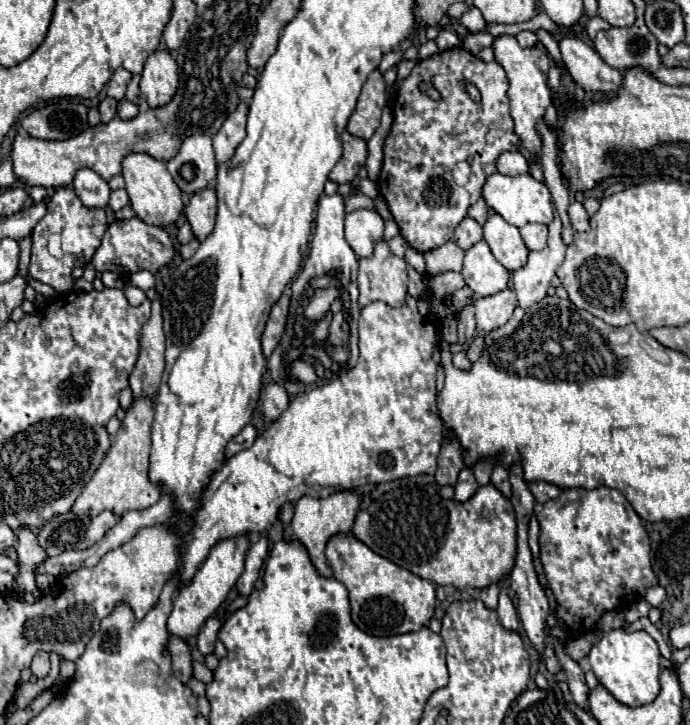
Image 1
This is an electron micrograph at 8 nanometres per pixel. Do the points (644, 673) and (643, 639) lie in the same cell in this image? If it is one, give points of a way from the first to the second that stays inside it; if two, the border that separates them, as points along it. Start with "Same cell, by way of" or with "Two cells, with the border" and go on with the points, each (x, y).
Same cell, by way of (637, 656)

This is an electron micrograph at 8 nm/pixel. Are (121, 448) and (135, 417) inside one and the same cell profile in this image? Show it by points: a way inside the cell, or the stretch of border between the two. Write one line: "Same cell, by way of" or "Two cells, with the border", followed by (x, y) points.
Same cell, by way of (131, 433)

